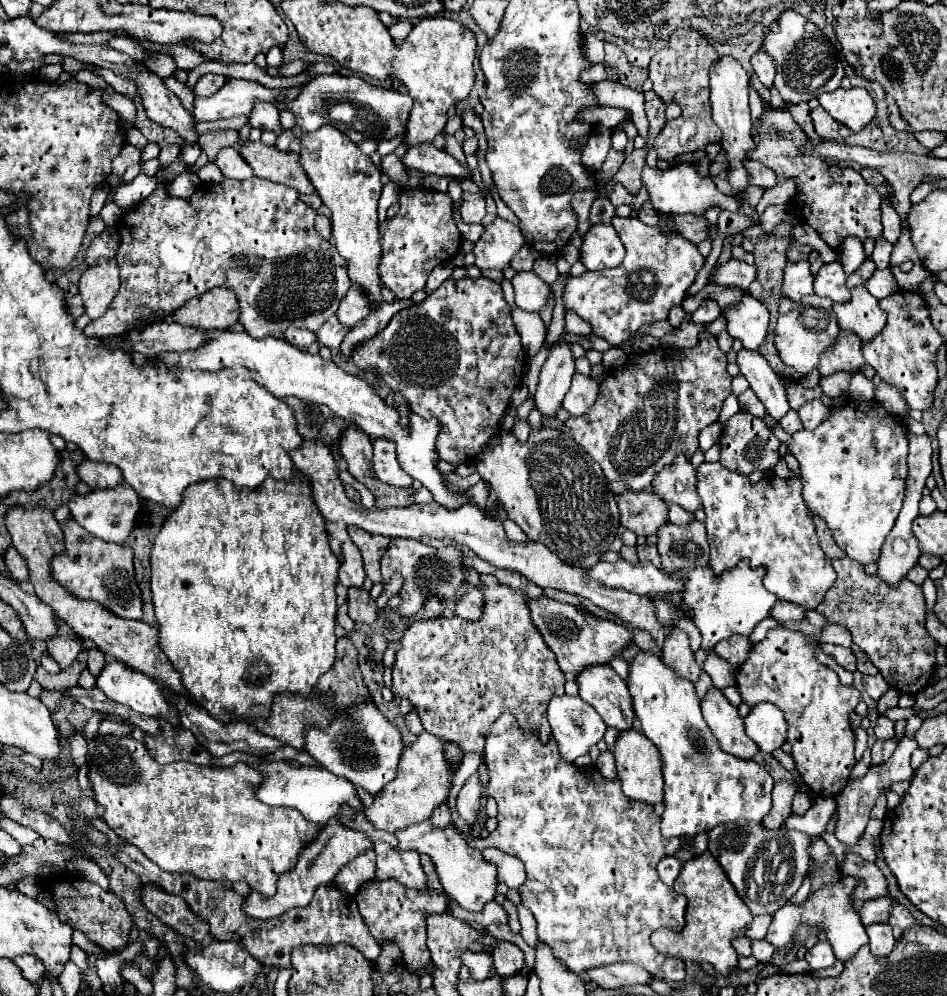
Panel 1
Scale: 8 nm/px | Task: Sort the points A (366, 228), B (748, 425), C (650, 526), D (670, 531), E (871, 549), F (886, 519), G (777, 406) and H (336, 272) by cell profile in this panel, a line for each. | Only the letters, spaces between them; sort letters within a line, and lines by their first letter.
A
B
C
D
E F
G
H

